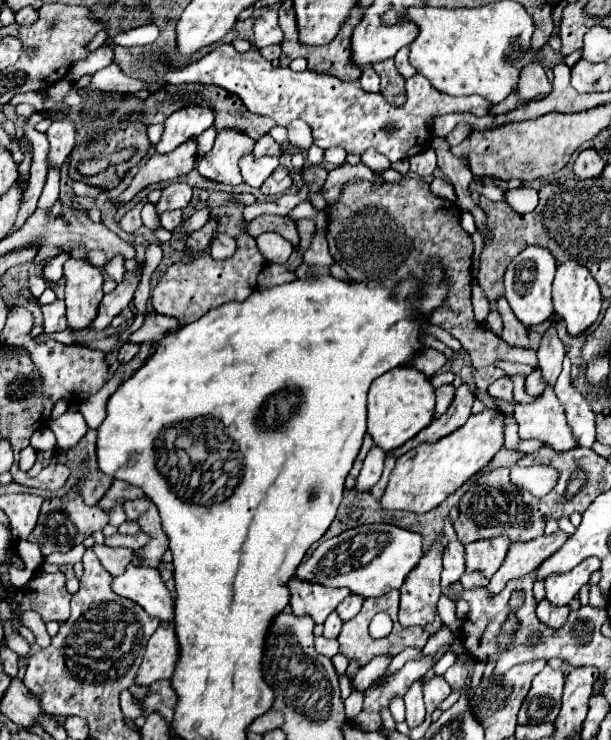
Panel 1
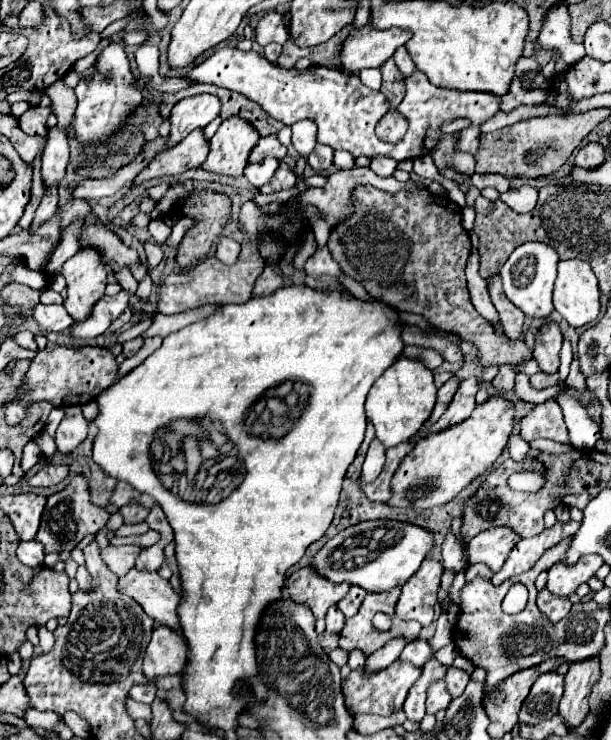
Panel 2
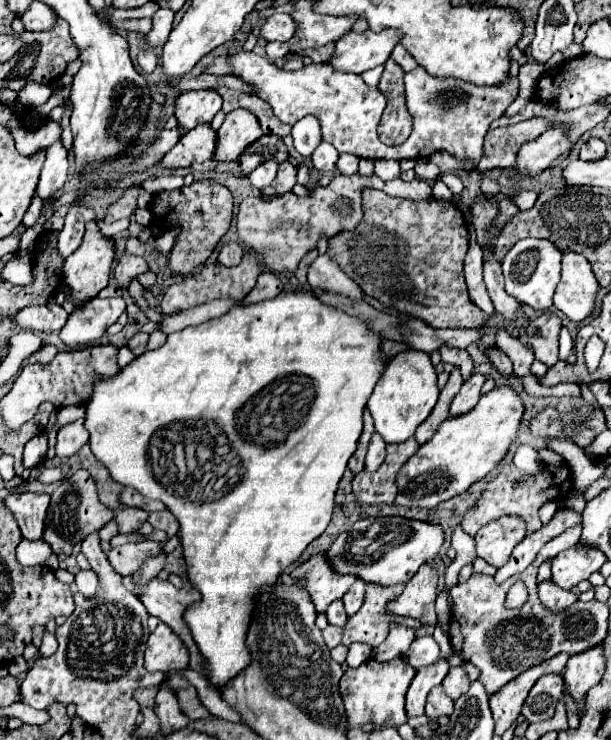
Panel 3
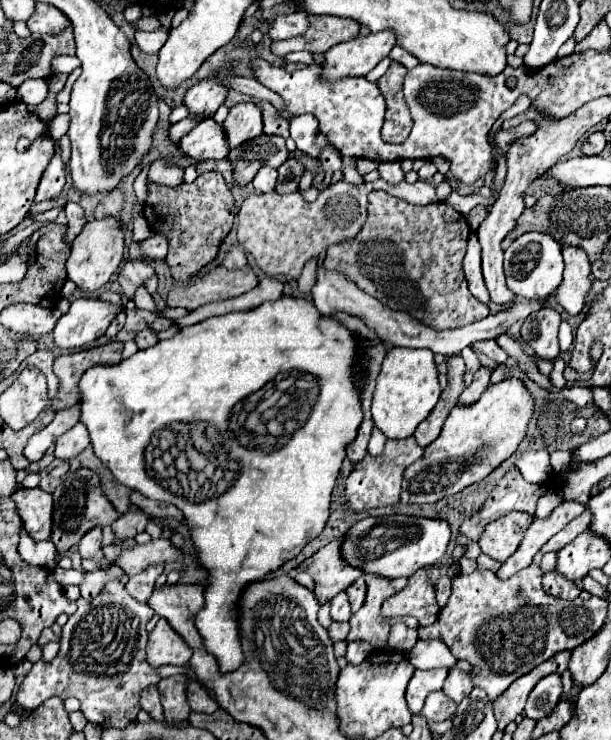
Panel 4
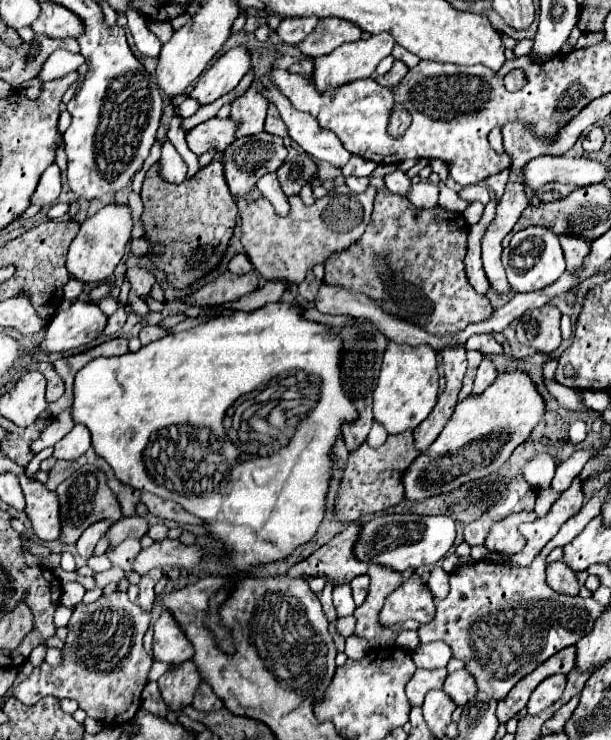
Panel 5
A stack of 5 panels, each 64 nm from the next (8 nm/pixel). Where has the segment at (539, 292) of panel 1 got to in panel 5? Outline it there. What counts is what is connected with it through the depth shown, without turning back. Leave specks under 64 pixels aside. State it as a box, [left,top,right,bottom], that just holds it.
[502,226,566,292]

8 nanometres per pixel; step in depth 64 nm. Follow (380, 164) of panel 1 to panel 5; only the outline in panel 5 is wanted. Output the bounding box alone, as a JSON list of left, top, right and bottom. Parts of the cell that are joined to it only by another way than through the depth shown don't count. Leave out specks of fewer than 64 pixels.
[384,170,410,196]

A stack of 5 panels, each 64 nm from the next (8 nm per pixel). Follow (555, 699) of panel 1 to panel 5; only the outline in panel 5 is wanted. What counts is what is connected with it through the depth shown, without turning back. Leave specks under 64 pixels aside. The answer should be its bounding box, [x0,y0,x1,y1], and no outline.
[526,674,566,716]

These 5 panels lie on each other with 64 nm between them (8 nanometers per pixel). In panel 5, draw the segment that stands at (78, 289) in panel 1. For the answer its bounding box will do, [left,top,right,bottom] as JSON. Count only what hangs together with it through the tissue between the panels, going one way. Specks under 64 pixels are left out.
[66,204,132,284]

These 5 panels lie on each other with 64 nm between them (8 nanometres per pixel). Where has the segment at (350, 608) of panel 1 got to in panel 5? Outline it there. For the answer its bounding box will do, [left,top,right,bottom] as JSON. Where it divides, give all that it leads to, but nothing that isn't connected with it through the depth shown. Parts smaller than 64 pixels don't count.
[350,576,368,606]

